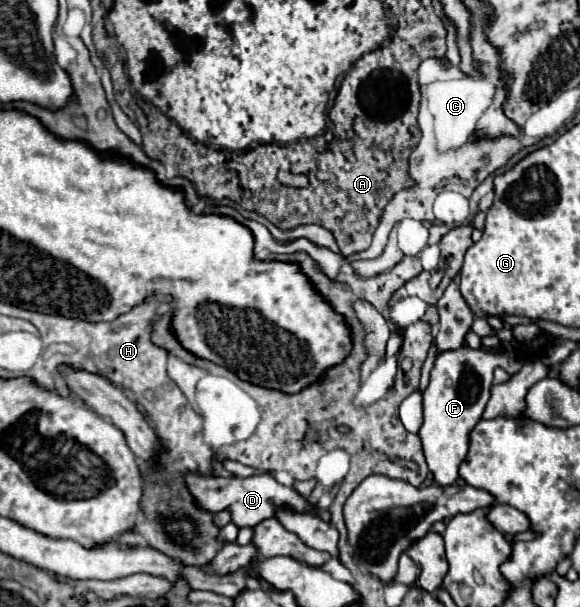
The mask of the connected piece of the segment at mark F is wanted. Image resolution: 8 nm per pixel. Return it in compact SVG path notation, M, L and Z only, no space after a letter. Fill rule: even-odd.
M460 347L456 351L446 351L436 357L434 369L430 373L430 385L422 393L424 405L424 425L420 427L420 439L426 455L426 463L434 475L436 485L448 487L458 481L458 469L468 453L470 431L478 425L484 407L490 399L492 387L492 371L496 367L506 369L510 375L516 375L524 359L520 355L510 353L486 353L474 351L470 347Z

